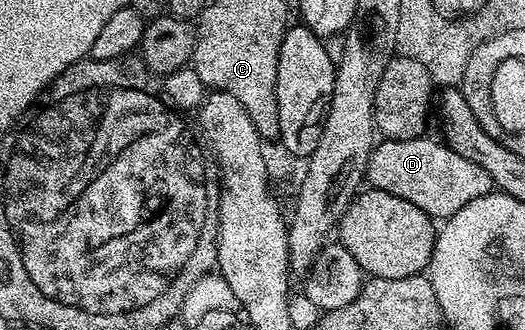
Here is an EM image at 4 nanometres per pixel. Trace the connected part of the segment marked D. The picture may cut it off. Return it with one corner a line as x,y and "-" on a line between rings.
430,137
381,141
368,158
366,182
373,190
390,192
398,200
410,200
414,208
422,208
433,220
446,220
458,208
466,208
470,200
493,193
494,185
485,169
458,156
443,141
435,142

